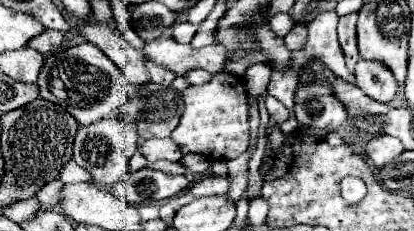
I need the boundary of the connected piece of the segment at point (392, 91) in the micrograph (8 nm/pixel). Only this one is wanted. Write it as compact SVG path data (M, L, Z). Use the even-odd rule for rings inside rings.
M364 61L356 63L356 87L360 87L370 99L378 103L390 103L398 91L394 75L378 61Z

